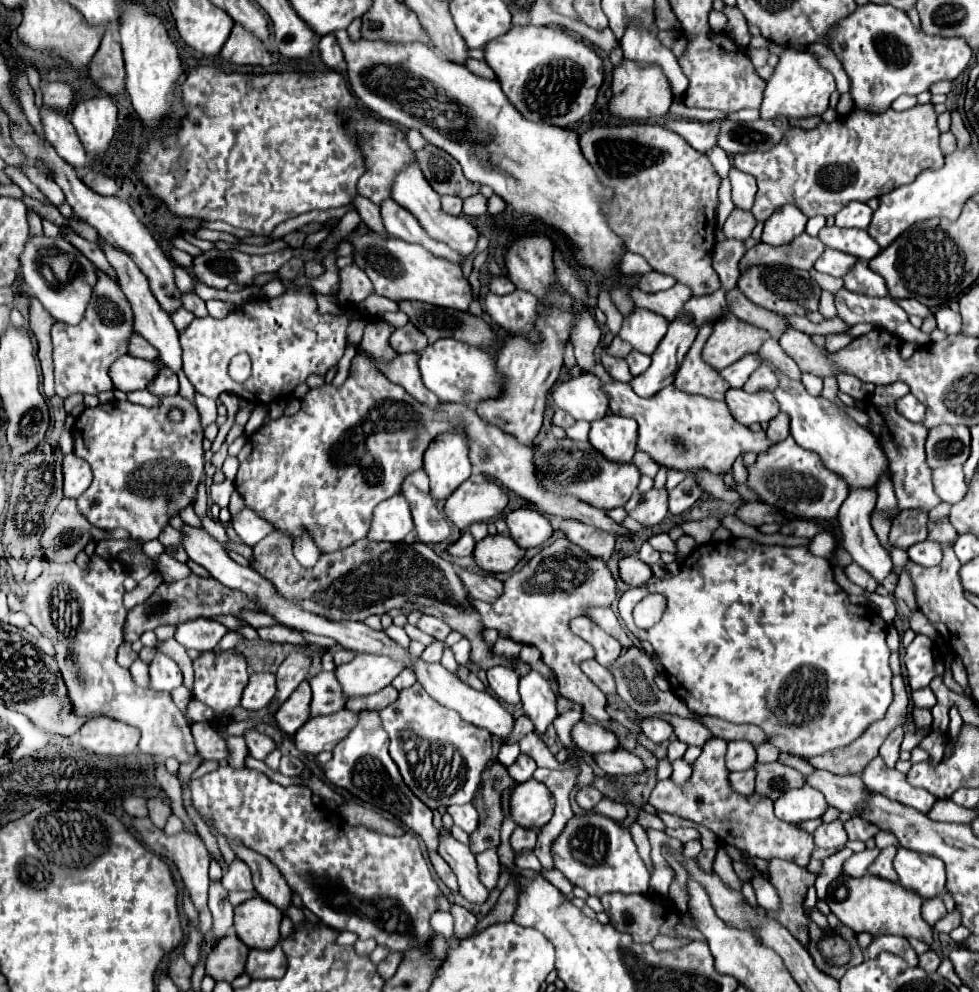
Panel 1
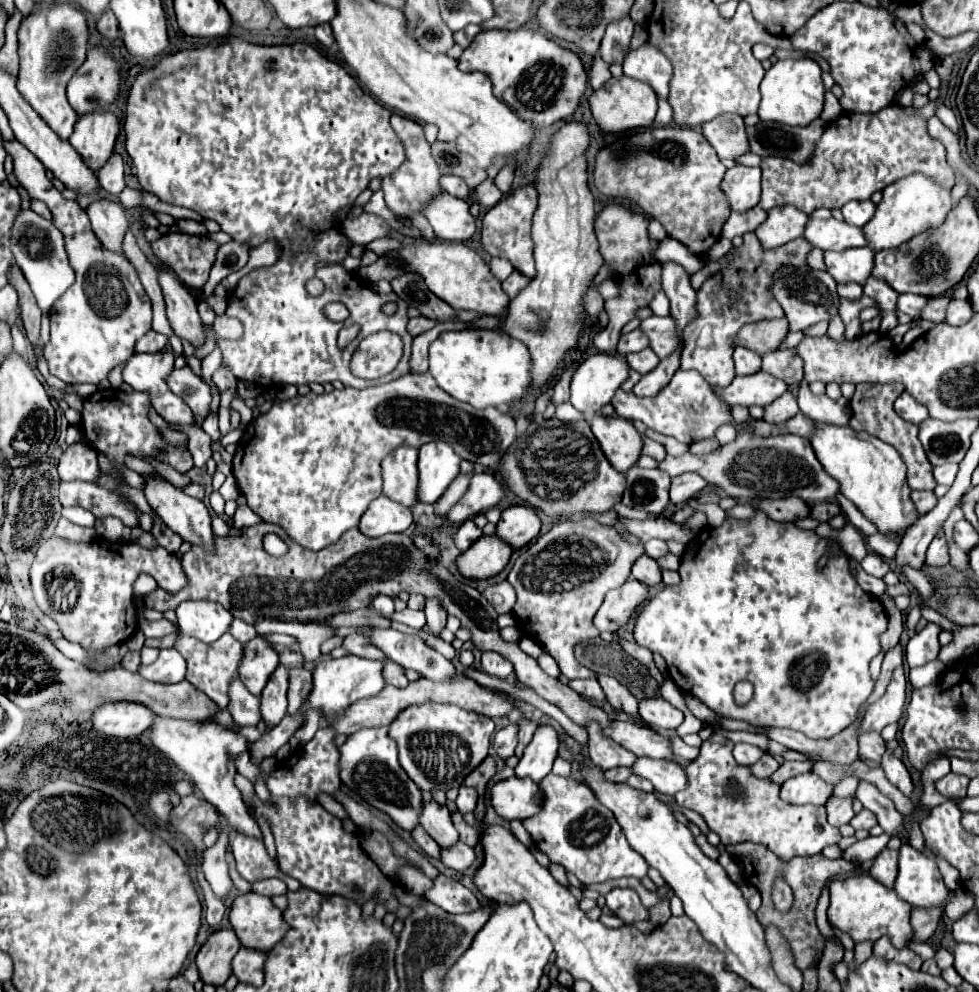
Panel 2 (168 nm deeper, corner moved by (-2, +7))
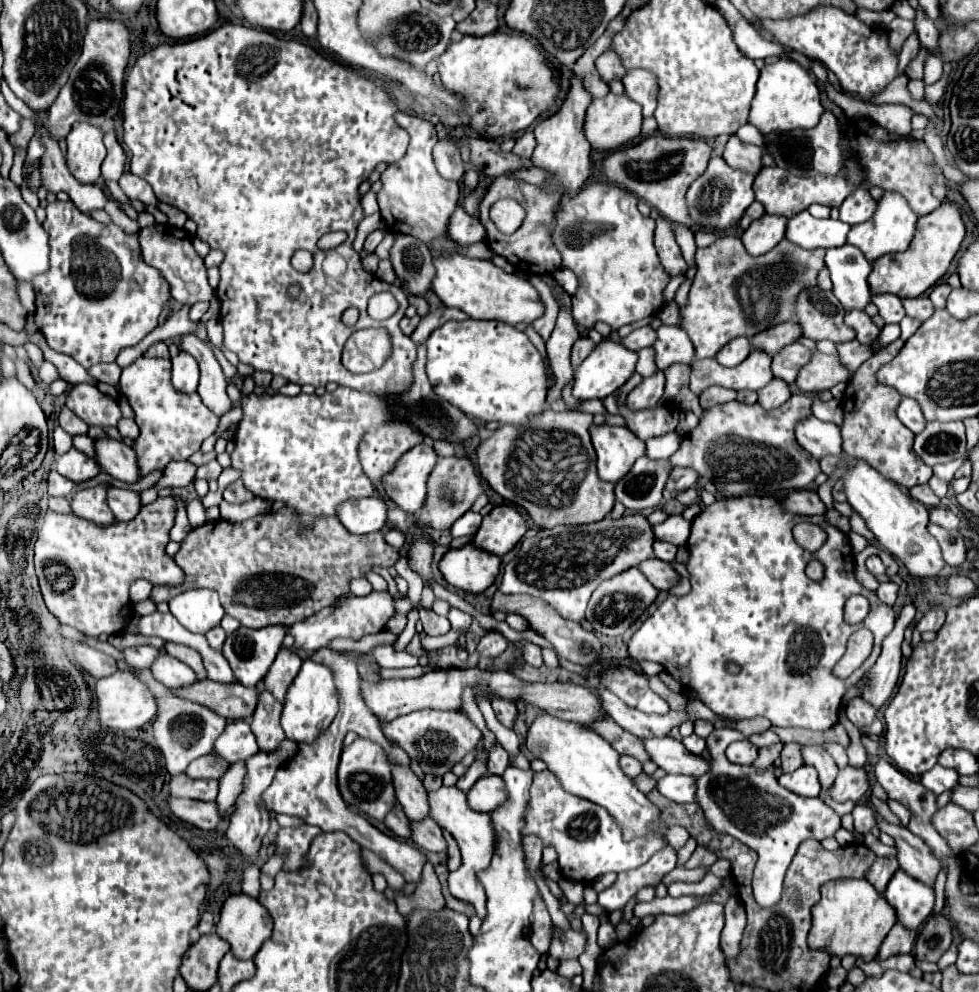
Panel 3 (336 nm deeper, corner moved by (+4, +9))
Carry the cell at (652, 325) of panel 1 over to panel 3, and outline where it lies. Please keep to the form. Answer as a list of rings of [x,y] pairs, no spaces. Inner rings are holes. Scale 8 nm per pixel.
[[[661,325],[657,329],[657,341],[653,345],[657,367],[663,371],[673,363],[693,361],[693,343],[681,327]]]

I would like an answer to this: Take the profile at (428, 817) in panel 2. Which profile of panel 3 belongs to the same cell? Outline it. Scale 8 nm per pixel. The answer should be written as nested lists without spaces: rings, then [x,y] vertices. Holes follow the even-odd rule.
[[[393,767],[393,783],[395,783],[397,801],[411,821],[431,817],[427,803],[427,789],[411,769]]]

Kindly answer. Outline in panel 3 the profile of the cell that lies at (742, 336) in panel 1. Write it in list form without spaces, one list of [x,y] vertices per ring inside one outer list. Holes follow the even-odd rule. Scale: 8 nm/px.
[[[785,321],[785,323],[779,323],[775,327],[769,327],[767,331],[761,331],[759,335],[753,335],[751,337],[751,347],[759,349],[759,351],[765,351],[767,355],[775,355],[785,345],[793,343],[799,337],[801,337],[799,325],[793,323],[793,321]]]

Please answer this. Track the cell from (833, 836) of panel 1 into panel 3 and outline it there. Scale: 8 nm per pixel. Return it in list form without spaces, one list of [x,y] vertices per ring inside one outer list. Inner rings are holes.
[[[845,767],[839,771],[835,783],[831,785],[831,789],[827,789],[827,797],[831,797],[837,803],[843,803],[847,799],[859,801],[869,789],[869,781],[867,781],[867,773],[863,769],[855,769],[855,767]]]

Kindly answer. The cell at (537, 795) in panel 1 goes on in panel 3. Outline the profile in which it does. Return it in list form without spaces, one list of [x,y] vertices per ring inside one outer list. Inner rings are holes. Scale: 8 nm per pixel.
[[[485,775],[481,777],[475,787],[467,793],[469,807],[481,813],[495,811],[495,807],[501,807],[507,801],[505,783],[499,775]]]

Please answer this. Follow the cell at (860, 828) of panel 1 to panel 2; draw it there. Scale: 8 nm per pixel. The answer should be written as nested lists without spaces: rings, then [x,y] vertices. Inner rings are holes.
[[[863,809],[859,815],[855,815],[853,819],[851,819],[851,825],[855,827],[855,829],[871,829],[871,827],[875,827],[877,825],[877,817],[871,813],[871,811],[867,811],[867,809]]]

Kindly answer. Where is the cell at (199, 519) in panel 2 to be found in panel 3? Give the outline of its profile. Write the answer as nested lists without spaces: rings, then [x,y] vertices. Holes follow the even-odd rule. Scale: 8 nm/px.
[[[97,439],[95,449],[97,449],[97,459],[105,473],[129,485],[139,483],[141,473],[139,473],[137,455],[129,445],[119,443],[115,439]]]

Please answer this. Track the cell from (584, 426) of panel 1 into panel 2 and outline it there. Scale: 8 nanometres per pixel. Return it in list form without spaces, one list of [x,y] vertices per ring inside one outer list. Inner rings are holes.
[[[569,401],[563,403],[563,405],[557,405],[557,413],[555,413],[557,419],[563,419],[563,421],[577,421],[577,419],[583,419],[583,413],[579,413]]]

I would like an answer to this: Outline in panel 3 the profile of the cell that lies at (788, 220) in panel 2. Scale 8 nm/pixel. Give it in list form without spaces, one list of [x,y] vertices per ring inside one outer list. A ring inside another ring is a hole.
[[[765,213],[761,219],[753,221],[747,231],[743,231],[741,241],[751,255],[763,255],[771,251],[787,231],[787,217]]]

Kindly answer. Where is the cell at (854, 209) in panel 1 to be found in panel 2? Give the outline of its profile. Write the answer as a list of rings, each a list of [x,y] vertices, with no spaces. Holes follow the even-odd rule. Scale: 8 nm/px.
[[[849,201],[841,211],[849,225],[863,227],[873,217],[875,203],[873,201]]]

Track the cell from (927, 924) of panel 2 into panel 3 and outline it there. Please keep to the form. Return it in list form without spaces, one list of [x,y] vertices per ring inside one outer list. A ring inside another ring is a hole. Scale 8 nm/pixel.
[[[895,923],[893,929],[889,931],[889,935],[885,937],[877,959],[887,959],[887,957],[899,955],[899,953],[911,953],[915,939],[917,939],[917,931],[905,929],[901,923]]]

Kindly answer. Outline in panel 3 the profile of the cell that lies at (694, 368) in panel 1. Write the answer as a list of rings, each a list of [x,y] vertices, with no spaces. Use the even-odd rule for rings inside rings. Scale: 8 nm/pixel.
[[[735,235],[721,237],[717,243],[705,247],[705,249],[697,249],[697,253],[695,253],[697,273],[693,279],[693,287],[689,291],[687,305],[681,307],[681,329],[685,329],[689,339],[693,341],[695,359],[715,357],[719,353],[719,349],[735,337],[755,335],[755,333],[775,327],[783,321],[791,321],[795,317],[795,307],[793,307],[795,297],[799,291],[807,289],[809,285],[815,285],[815,277],[821,271],[821,267],[825,265],[823,255],[825,255],[823,249],[807,251],[807,249],[791,243],[789,239],[783,239],[769,253],[753,257],[745,251],[741,239]],[[739,285],[741,285],[741,291],[747,291],[747,299],[743,299],[739,295]]]

